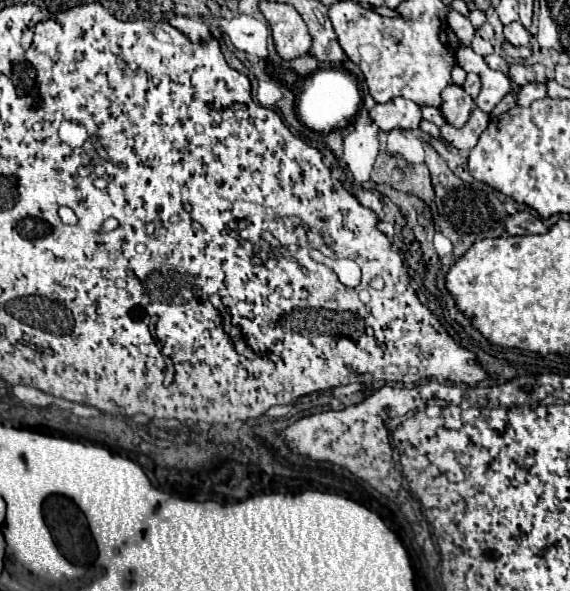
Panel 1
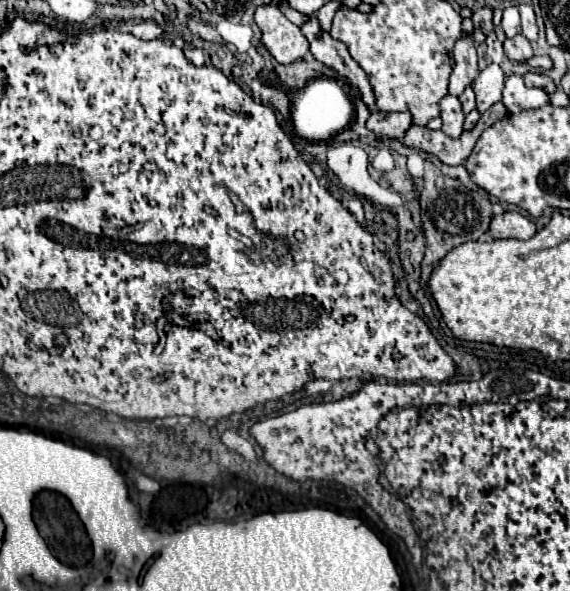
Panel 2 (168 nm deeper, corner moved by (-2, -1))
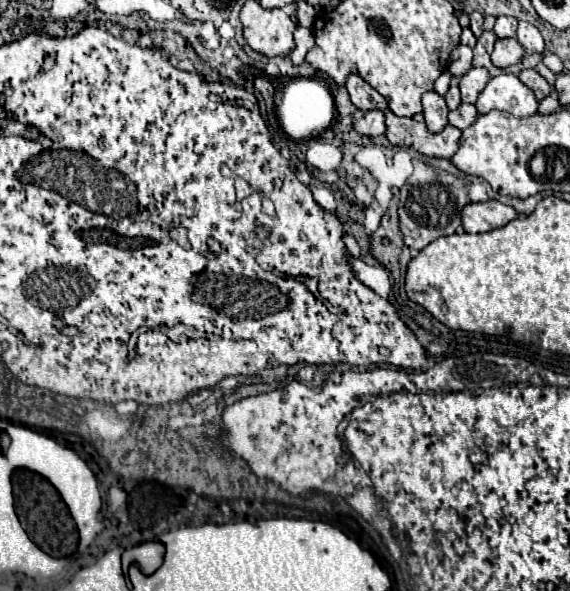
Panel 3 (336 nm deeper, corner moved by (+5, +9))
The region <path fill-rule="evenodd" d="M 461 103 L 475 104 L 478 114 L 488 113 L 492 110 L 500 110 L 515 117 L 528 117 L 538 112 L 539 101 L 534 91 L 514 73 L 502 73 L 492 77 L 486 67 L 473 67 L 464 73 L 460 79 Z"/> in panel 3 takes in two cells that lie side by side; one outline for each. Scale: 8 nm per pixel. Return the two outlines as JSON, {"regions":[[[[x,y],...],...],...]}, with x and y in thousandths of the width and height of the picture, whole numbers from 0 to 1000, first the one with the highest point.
{"regions":[[[[830,113],[807,134],[809,174],[833,176],[865,130],[853,113]]],[[[902,124],[865,130],[839,162],[833,181],[839,193],[877,186],[904,198],[926,198],[944,190],[946,171],[937,154]]]]}

